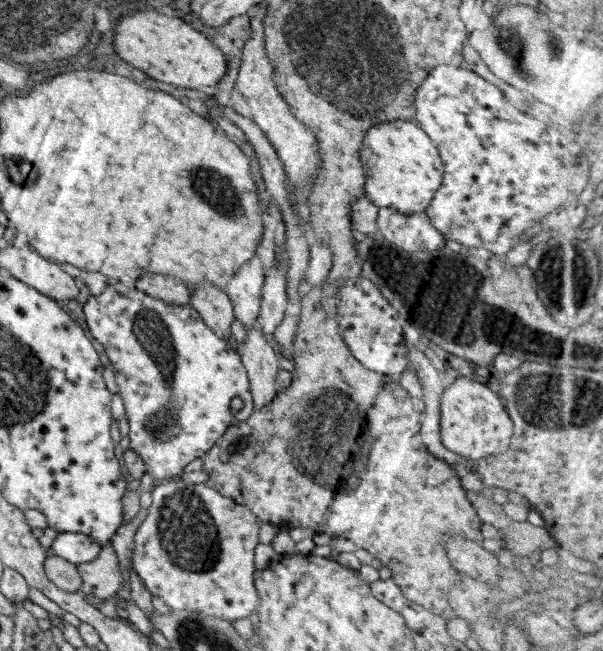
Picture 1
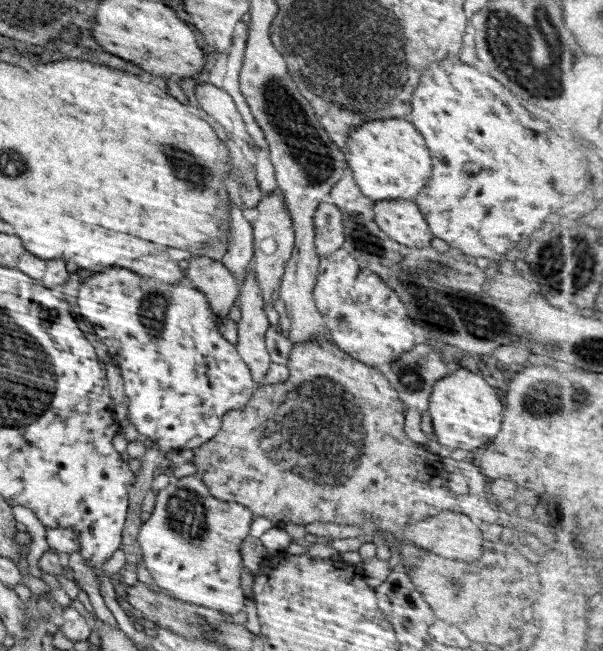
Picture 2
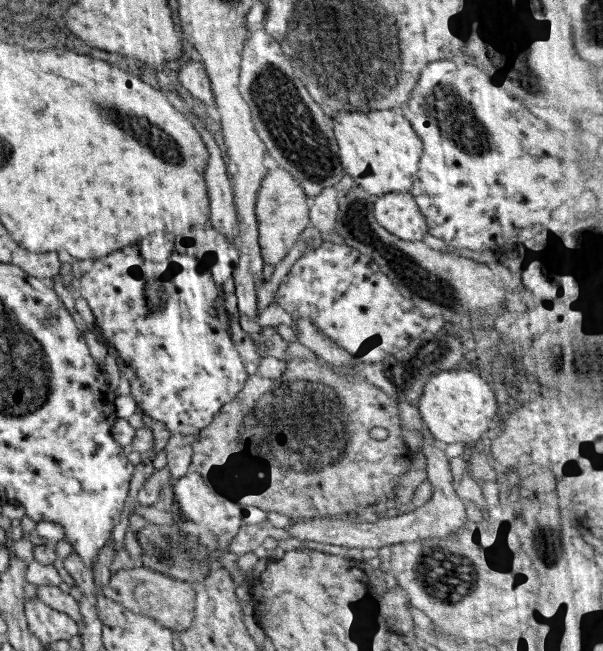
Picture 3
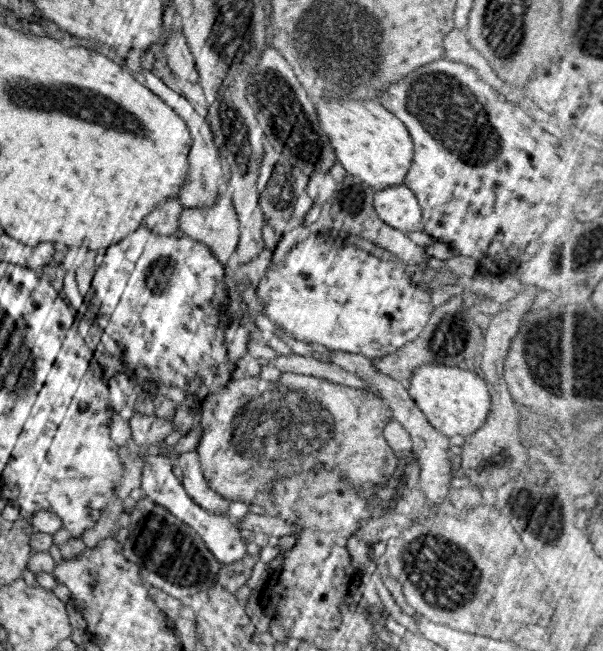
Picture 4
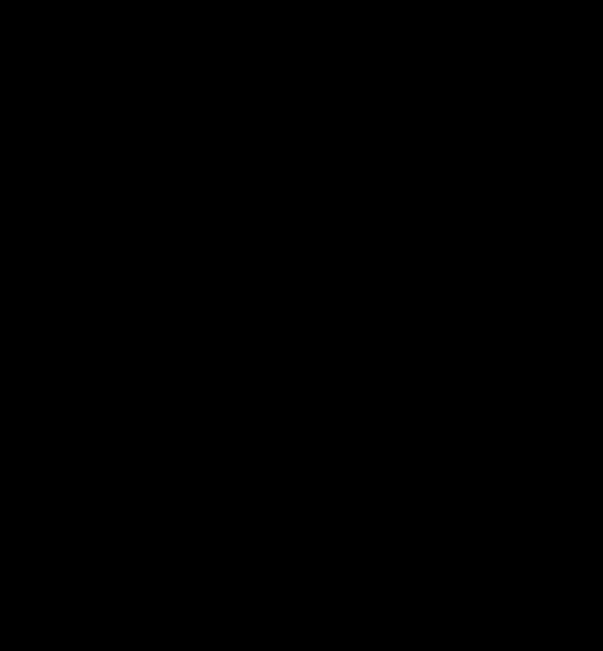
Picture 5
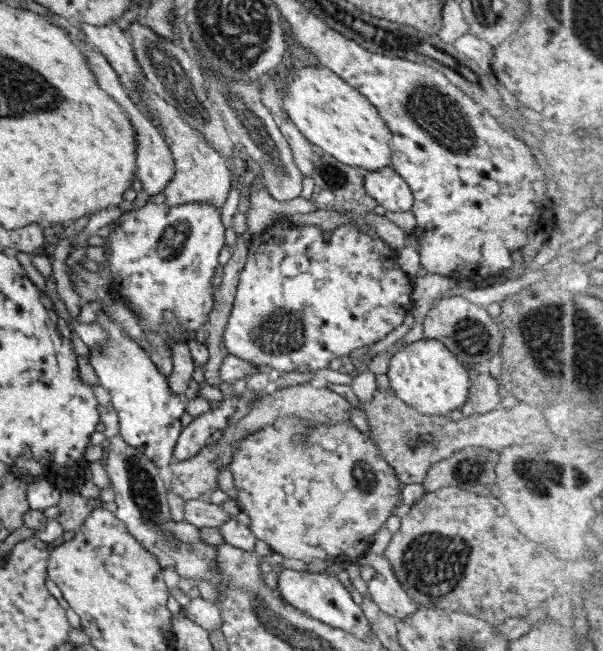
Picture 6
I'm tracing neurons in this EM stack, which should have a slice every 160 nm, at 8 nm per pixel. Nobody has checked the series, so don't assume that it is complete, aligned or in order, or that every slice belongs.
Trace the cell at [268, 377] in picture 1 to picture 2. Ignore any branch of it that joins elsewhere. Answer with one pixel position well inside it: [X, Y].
[251, 329]

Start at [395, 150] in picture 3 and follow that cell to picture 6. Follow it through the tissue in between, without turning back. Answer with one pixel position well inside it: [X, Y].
[323, 108]

